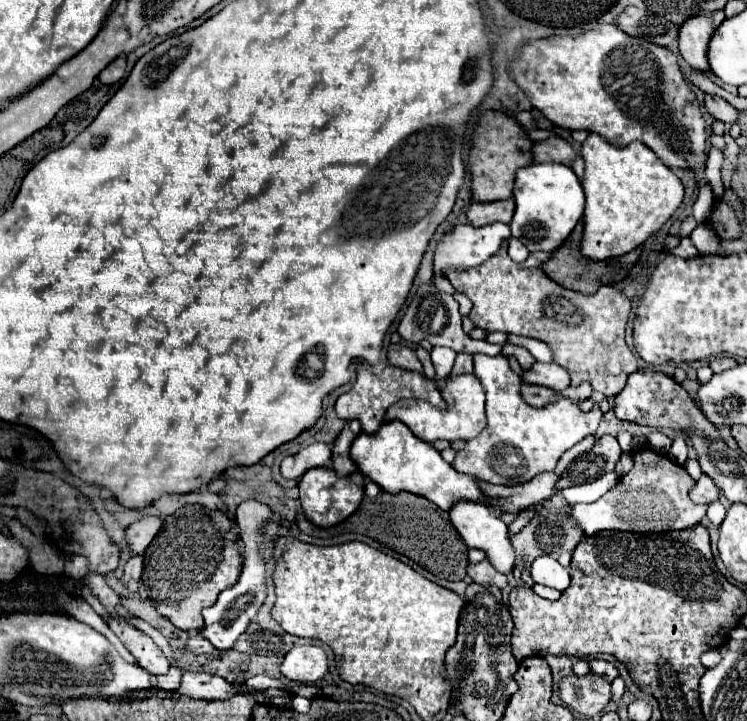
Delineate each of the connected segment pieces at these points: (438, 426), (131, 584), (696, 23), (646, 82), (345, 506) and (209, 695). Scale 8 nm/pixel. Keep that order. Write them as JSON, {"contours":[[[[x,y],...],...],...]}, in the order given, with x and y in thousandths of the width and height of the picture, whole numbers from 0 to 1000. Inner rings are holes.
{"contours":[[[[617,519],[593,535],[593,552],[598,558],[598,569],[588,569],[574,563],[572,558],[537,555],[518,569],[518,585],[537,583],[545,594],[569,613],[582,610],[631,610],[649,594],[649,541],[641,533],[636,519]]],[[[181,768],[170,777],[167,782],[167,796],[165,796],[165,807],[173,818],[183,818],[183,804],[189,802],[191,793],[191,768]]],[[[960,17],[960,19],[936,19],[933,25],[922,25],[922,31],[912,33],[909,69],[928,97],[952,103],[946,69],[954,44],[965,36],[968,28],[971,28],[968,17]]],[[[810,33],[807,42],[788,42],[778,50],[746,50],[700,61],[697,80],[684,89],[684,105],[689,105],[711,144],[724,153],[730,164],[743,175],[759,180],[799,183],[815,191],[815,197],[823,202],[839,202],[842,197],[855,194],[869,202],[898,236],[925,236],[936,252],[936,272],[928,283],[928,302],[933,311],[946,307],[954,294],[954,266],[946,250],[941,250],[946,225],[946,172],[938,161],[938,141],[912,100],[906,75],[861,53],[842,50],[823,33]]],[[[419,649],[419,652],[411,652],[400,666],[403,705],[419,727],[432,730],[432,732],[448,730],[448,727],[465,721],[478,707],[478,702],[483,699],[483,693],[489,688],[486,677],[489,677],[489,660],[483,655],[454,663],[448,657],[448,652],[443,652],[443,649]]],[[[245,932],[242,940],[242,954],[240,963],[250,968],[272,968],[272,971],[293,971],[293,968],[307,968],[315,963],[315,957],[304,943],[288,935],[277,932]]]]}

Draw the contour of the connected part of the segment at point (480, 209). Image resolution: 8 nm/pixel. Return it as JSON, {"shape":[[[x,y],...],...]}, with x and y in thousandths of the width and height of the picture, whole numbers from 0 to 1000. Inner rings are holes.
{"shape":[[[679,275],[679,277],[668,277],[668,280],[633,280],[625,291],[625,302],[631,313],[652,313],[660,308],[676,308],[681,311],[684,302],[689,297],[689,277]]]}

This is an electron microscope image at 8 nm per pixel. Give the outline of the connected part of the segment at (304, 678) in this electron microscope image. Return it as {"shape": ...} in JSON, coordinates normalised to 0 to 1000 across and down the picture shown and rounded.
{"shape":[[[395,896],[376,921],[379,938],[395,946],[424,946],[438,935],[438,907],[430,896]]]}

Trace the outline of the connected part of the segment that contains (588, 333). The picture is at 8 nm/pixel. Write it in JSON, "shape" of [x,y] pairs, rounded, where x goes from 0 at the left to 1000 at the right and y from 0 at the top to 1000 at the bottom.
{"shape":[[[671,341],[671,347],[660,358],[655,358],[655,363],[649,363],[649,369],[639,374],[606,377],[598,388],[609,397],[612,405],[620,405],[633,419],[628,441],[636,447],[639,455],[647,455],[652,460],[711,466],[740,480],[743,502],[762,516],[764,535],[788,530],[794,541],[805,544],[810,552],[818,552],[837,538],[839,521],[853,513],[853,499],[837,474],[837,452],[842,447],[845,419],[837,408],[818,397],[805,397],[794,411],[759,402],[740,391],[735,383],[730,383],[724,372],[700,372],[697,366],[687,363],[679,352],[679,341]]]}

